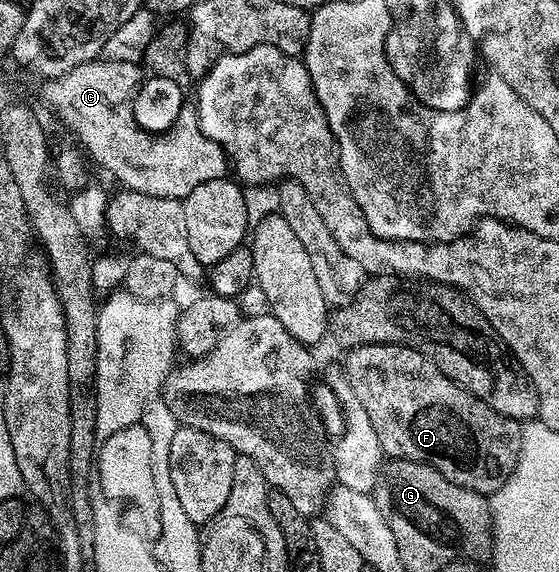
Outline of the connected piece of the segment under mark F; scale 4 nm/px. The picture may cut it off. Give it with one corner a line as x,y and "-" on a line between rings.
371,343
351,348
345,355
348,356
345,357
344,363
342,362
342,370
346,381
350,385
350,389
354,391
354,397
358,397
358,405
362,405
362,409
366,411
366,417
370,419
370,425
374,427
374,433
378,435
378,445
389,460
409,459
411,463
424,463
427,467
433,467
448,482
470,489
485,497
491,497
498,489
502,489
502,485
510,477
510,473
514,473
514,469
518,465
522,427
517,420
499,415
494,409
487,407
482,400
475,399
466,388
460,387
452,379
447,379
445,375
440,374
438,368
426,356
409,347
399,347
396,343

